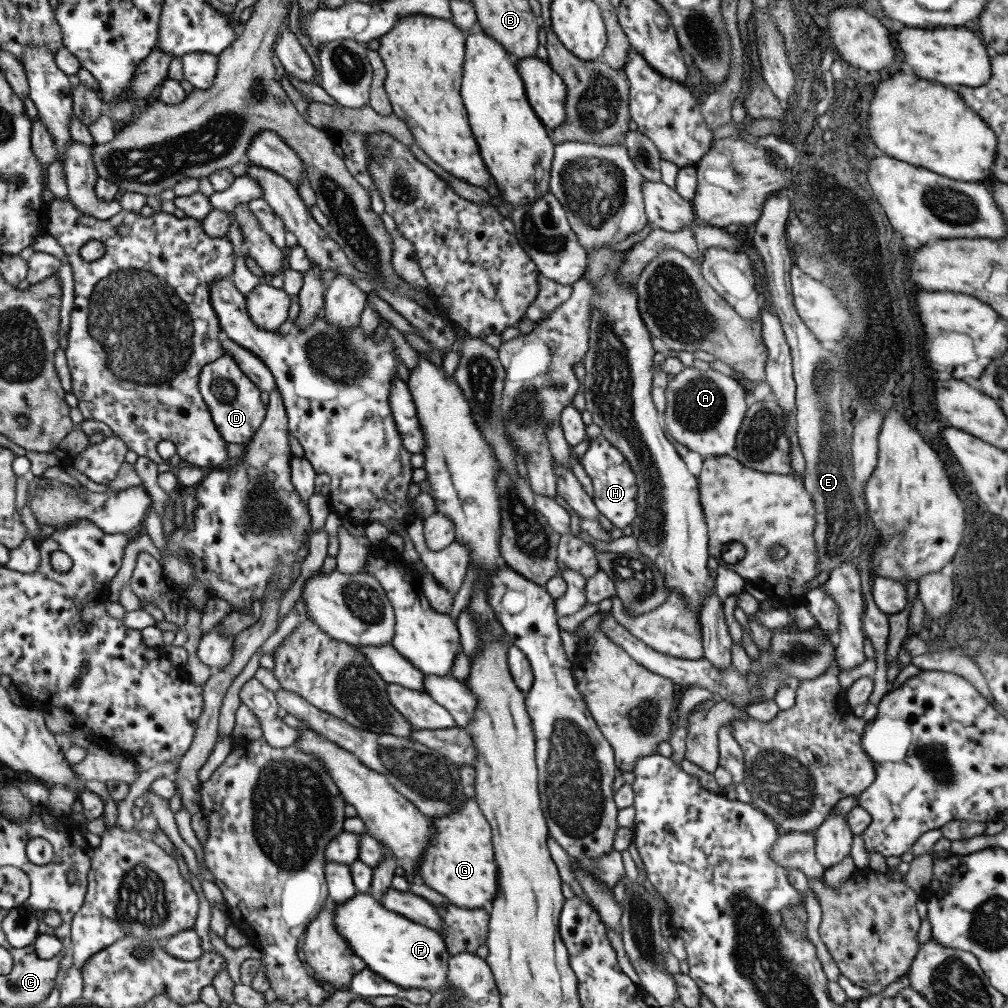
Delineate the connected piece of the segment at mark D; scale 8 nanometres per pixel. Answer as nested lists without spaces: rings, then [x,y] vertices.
[[[223,352],[213,362],[201,367],[198,376],[198,391],[210,412],[217,432],[227,442],[243,444],[250,441],[253,433],[263,422],[266,410],[261,402],[258,388],[244,375],[228,352]]]

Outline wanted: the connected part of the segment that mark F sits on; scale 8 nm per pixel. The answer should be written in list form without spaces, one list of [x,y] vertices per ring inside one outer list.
[[[356,892],[351,898],[334,903],[333,924],[348,947],[365,963],[365,966],[386,981],[396,984],[401,990],[425,989],[432,994],[445,992],[445,977],[448,969],[448,951],[442,936],[429,927],[411,922],[400,914],[385,910],[370,894]]]

